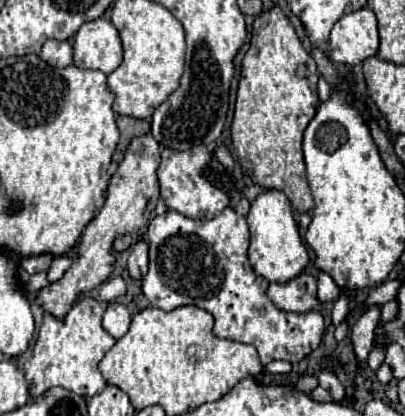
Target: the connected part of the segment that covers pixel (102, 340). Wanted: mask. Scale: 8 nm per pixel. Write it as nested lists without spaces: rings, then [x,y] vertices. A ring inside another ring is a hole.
[[[95,298],[77,300],[65,318],[57,318],[53,314],[43,316],[33,356],[25,364],[25,378],[33,396],[41,396],[49,388],[61,386],[79,396],[91,398],[107,386],[97,364],[105,356],[105,352],[115,344],[115,338],[105,332],[105,328],[101,326],[101,318],[103,308]]]

